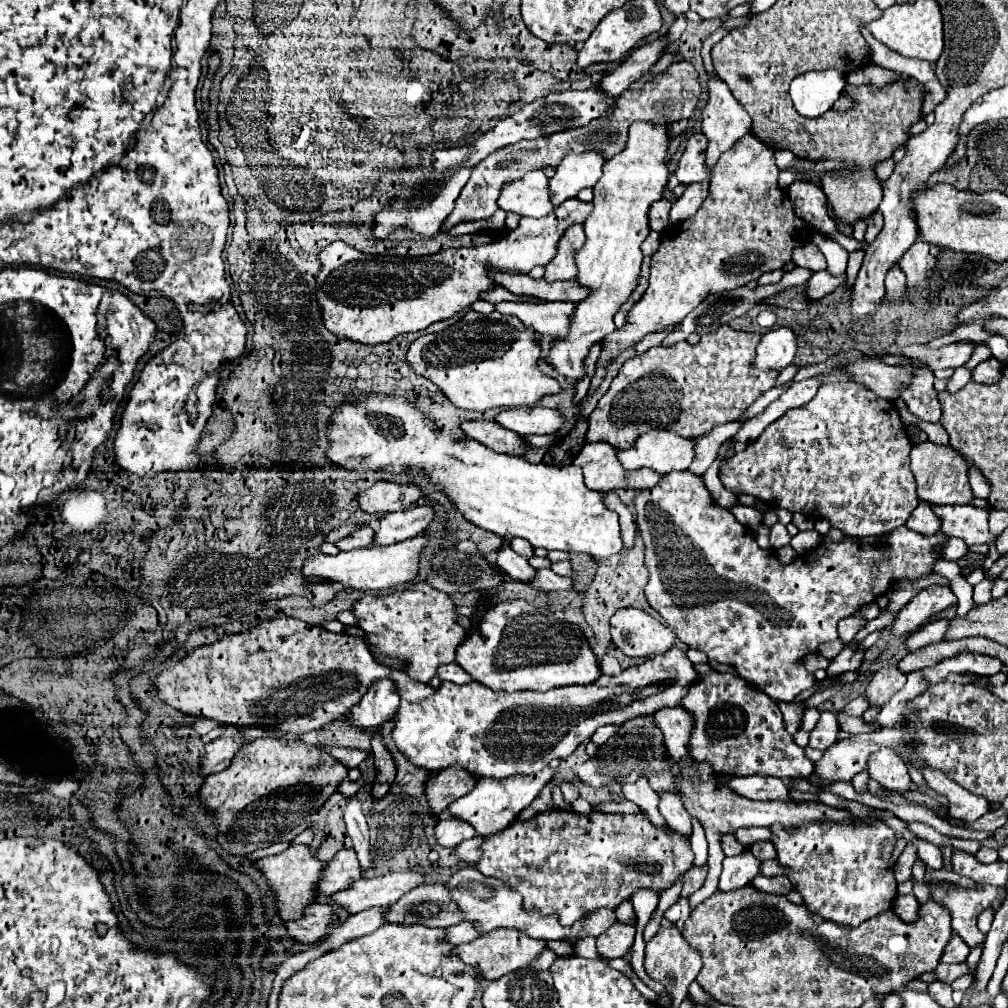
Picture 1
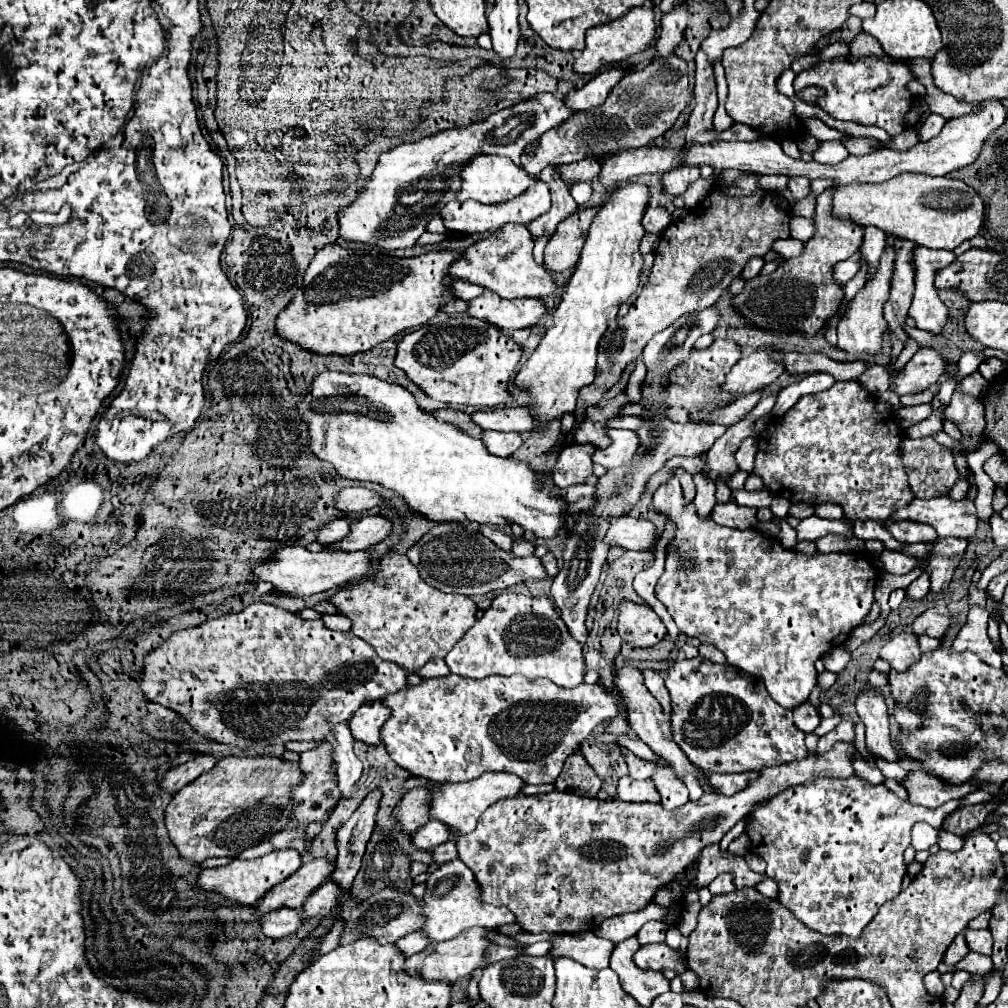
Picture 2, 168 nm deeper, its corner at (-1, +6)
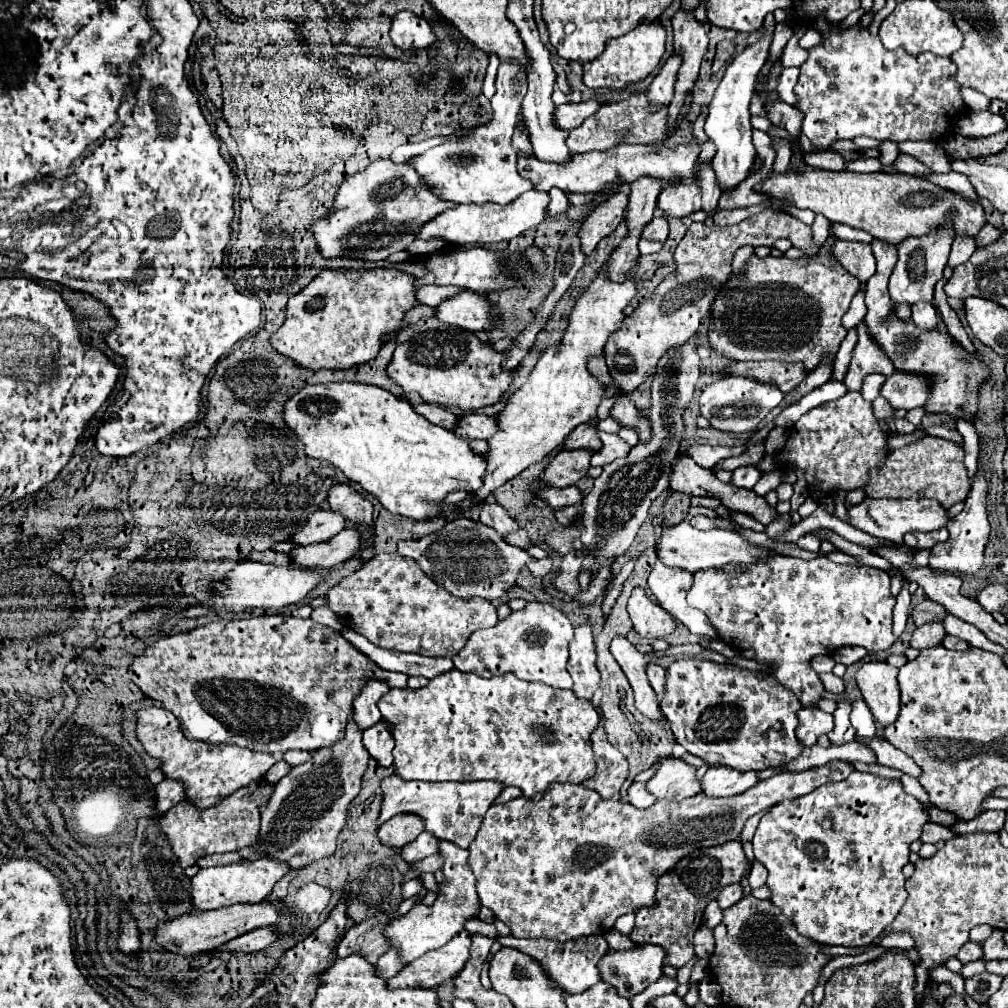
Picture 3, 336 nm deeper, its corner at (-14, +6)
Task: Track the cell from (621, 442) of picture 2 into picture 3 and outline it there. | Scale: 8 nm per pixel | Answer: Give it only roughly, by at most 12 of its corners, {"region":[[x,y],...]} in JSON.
{"region":[[600,431],[604,447],[594,453],[592,465],[604,467],[630,451],[618,435]]}

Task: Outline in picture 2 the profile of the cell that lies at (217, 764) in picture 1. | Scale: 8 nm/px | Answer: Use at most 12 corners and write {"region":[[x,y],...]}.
{"region":[[213,755],[173,767],[159,779],[159,787],[177,793],[215,765]]}

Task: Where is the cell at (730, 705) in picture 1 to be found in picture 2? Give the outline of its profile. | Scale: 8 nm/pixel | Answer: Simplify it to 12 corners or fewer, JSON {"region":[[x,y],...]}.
{"region":[[703,657],[665,673],[671,735],[701,771],[807,757],[761,679]]}

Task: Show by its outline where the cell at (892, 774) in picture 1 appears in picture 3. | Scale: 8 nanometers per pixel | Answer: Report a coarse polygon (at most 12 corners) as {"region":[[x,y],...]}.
{"region":[[864,663],[856,681],[878,727],[898,719],[898,669]]}

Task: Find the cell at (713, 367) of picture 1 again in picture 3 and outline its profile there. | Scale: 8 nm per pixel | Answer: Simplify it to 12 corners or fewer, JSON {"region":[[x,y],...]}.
{"region":[[598,419],[576,427],[566,449],[602,449]]}

